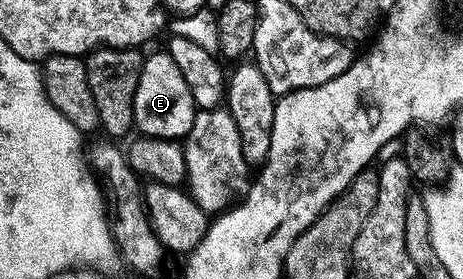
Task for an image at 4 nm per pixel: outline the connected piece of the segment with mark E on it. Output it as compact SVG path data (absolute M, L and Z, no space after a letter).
M162 49L155 55L147 54L142 60L142 70L136 76L138 88L134 91L134 127L142 135L154 135L157 139L185 140L192 129L196 114L194 96L190 92L184 73L169 50Z

